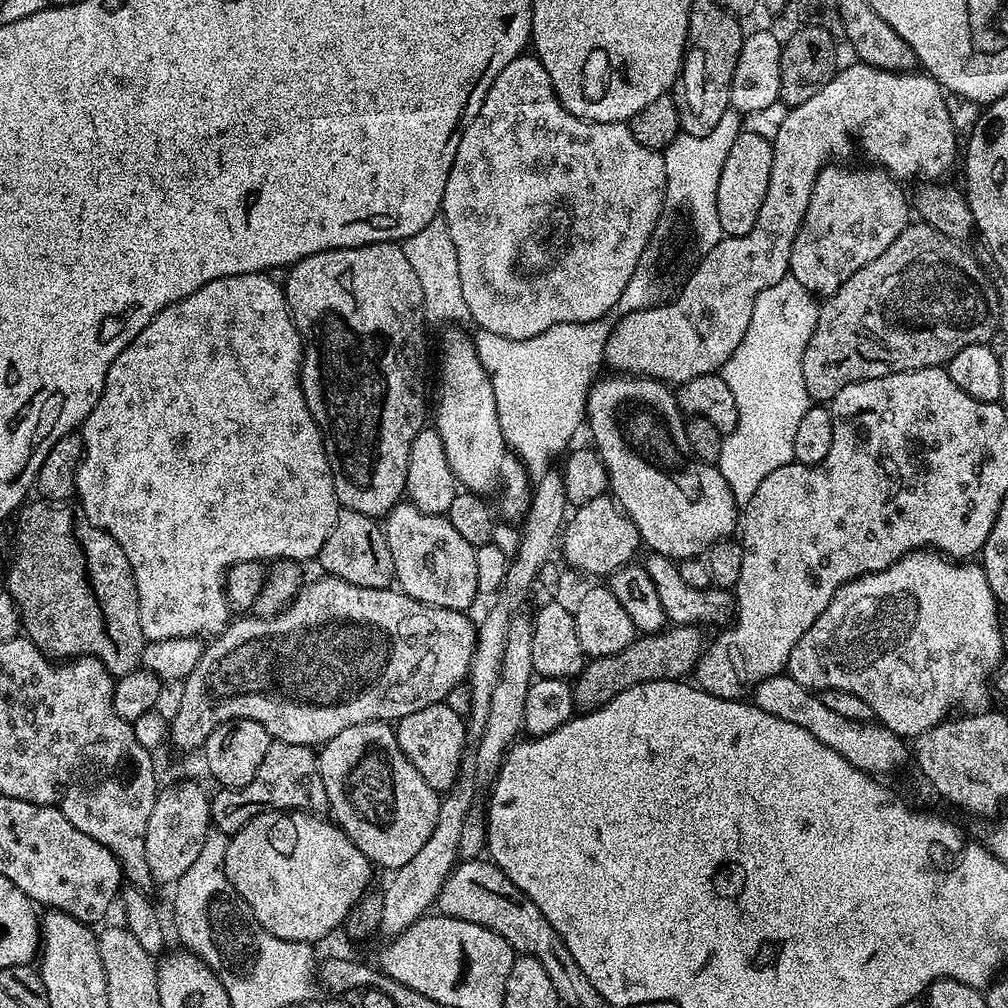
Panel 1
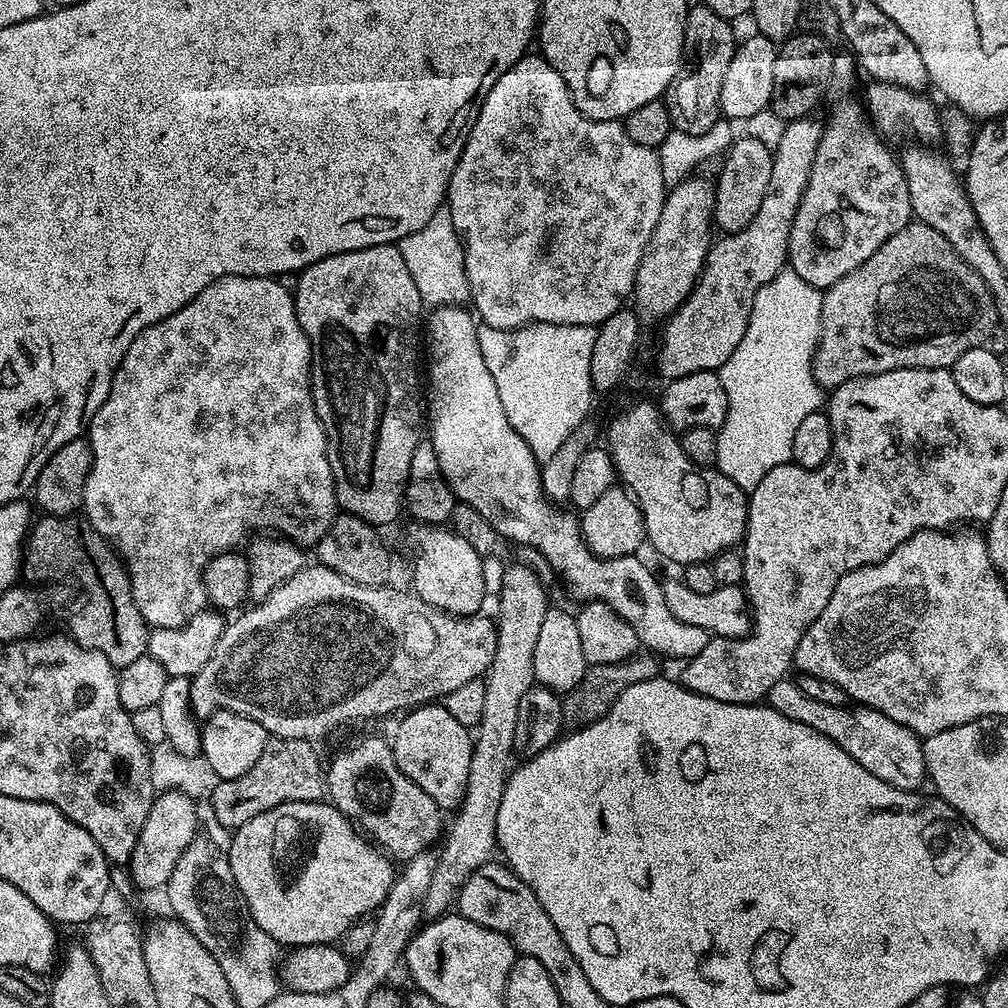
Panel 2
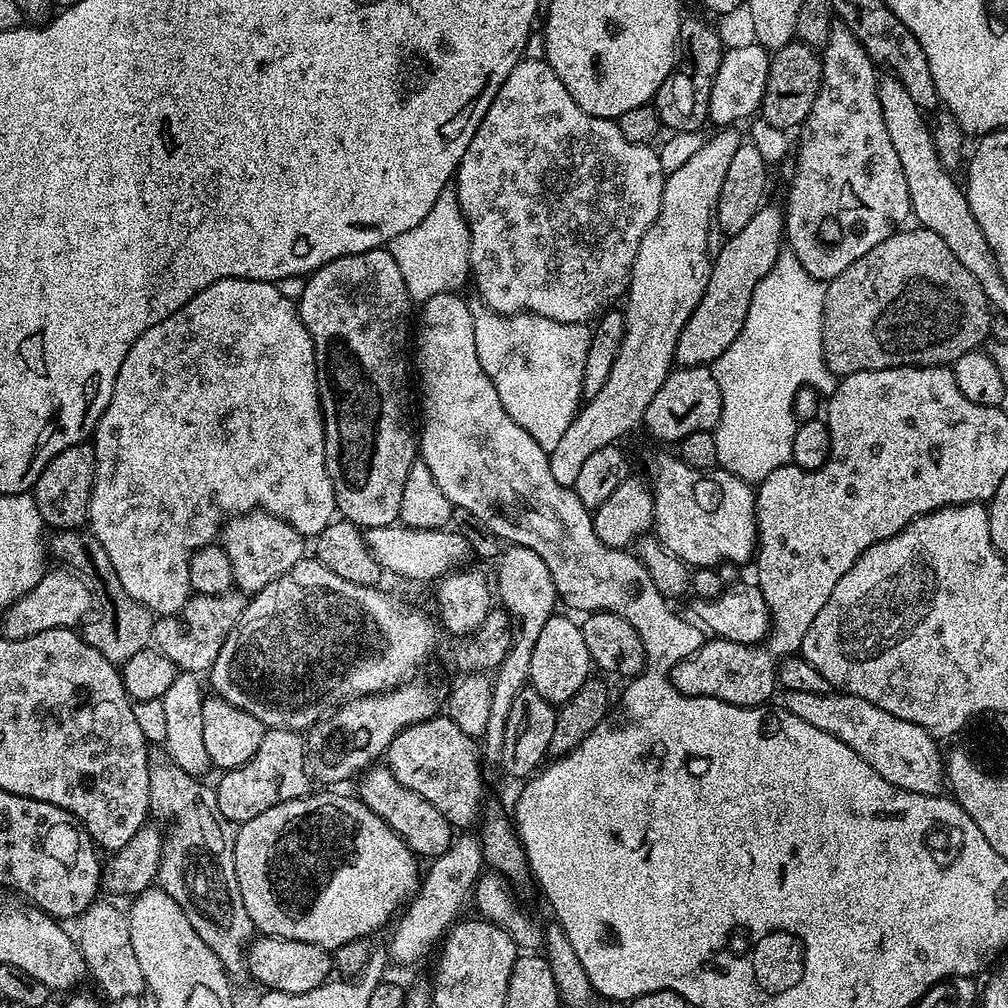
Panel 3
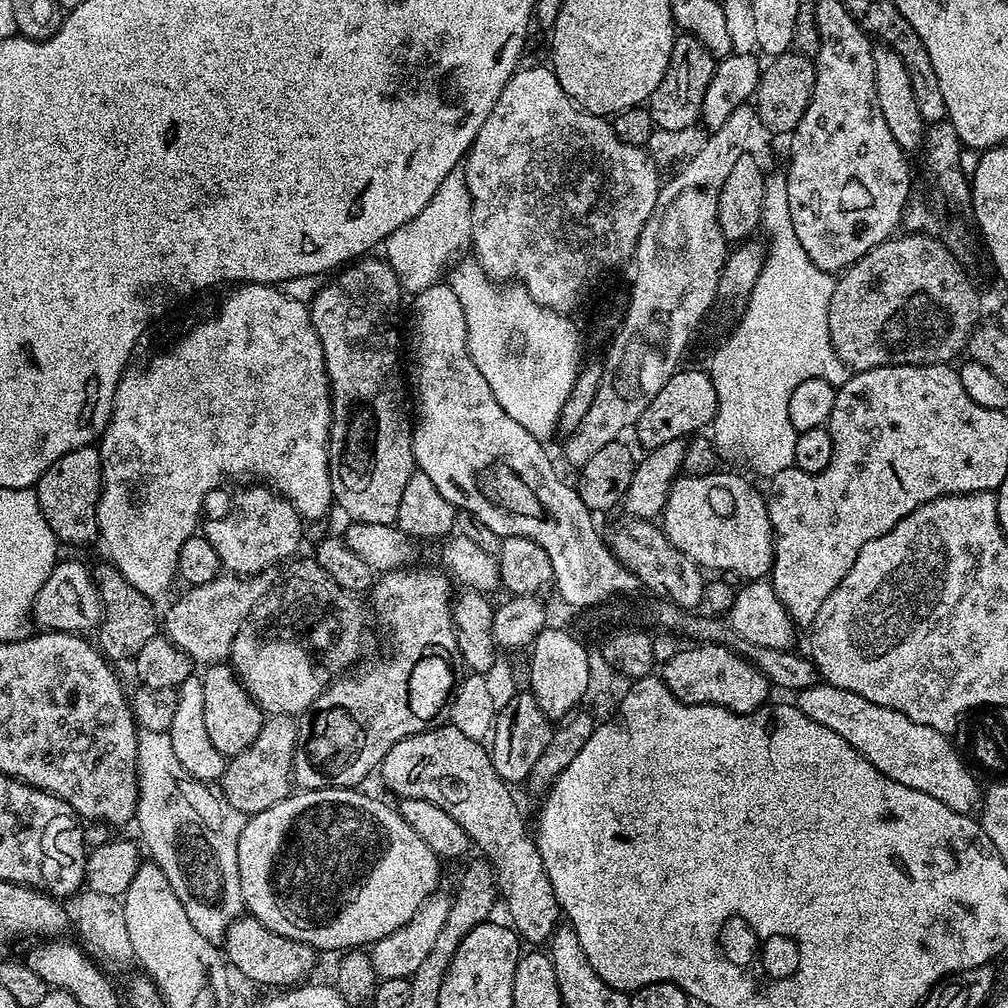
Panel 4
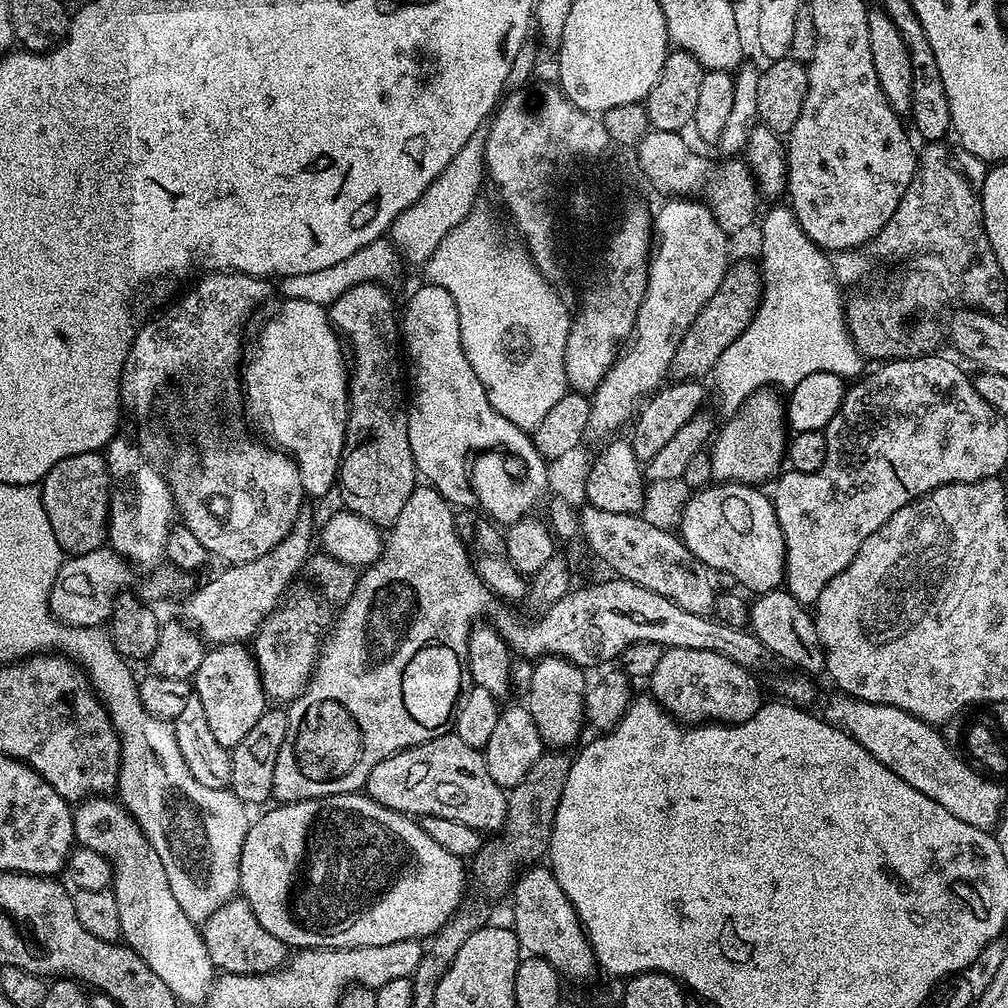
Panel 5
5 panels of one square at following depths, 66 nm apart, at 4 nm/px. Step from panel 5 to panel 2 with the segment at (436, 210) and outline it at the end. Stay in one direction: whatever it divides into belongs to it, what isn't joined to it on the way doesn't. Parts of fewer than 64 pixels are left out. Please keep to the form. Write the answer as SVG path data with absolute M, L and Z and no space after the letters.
M440 207L434 218L430 218L430 222L422 226L422 230L414 230L414 234L406 234L401 238L398 247L411 277L414 278L414 286L418 286L421 301L429 309L441 308L447 304L464 306L469 303L464 243L460 241L447 207Z

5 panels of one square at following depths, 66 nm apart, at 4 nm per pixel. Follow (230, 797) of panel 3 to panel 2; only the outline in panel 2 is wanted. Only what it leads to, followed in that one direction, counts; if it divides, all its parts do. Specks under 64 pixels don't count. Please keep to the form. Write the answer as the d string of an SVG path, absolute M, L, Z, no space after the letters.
M273 739L266 750L262 750L262 758L258 758L258 762L254 762L242 778L213 783L213 818L227 830L235 830L268 808L282 806L286 802L323 801L326 796L326 772L322 764L320 768L316 748L311 740Z

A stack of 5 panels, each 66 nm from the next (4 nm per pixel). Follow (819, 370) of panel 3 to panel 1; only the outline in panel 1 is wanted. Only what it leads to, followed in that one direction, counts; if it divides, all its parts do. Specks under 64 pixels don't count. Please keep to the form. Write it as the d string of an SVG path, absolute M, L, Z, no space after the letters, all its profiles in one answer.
M784 277L755 299L749 329L721 368L720 375L733 393L738 407L738 424L728 432L722 448L740 448L744 440L764 440L764 444L788 444L794 448L795 431L812 406L802 375L802 356L817 324L819 303L797 279Z

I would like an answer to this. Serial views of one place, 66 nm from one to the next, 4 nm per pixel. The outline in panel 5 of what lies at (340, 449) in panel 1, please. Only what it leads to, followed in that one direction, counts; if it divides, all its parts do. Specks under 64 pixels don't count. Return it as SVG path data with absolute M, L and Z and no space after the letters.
M365 283L346 290L330 305L333 328L342 337L350 353L348 378L348 421L344 445L340 455L338 492L344 499L343 507L363 520L377 526L390 526L402 514L402 506L418 487L416 463L410 450L408 438L408 414L406 411L406 388L400 385L402 352L398 347L398 308L392 305L392 296L383 283Z

